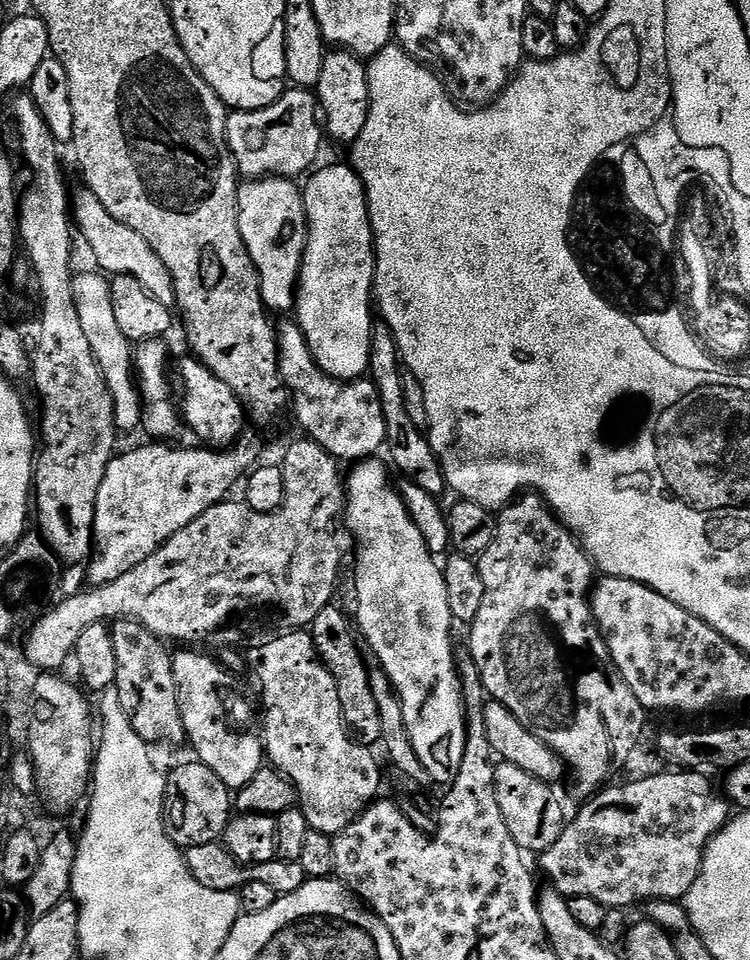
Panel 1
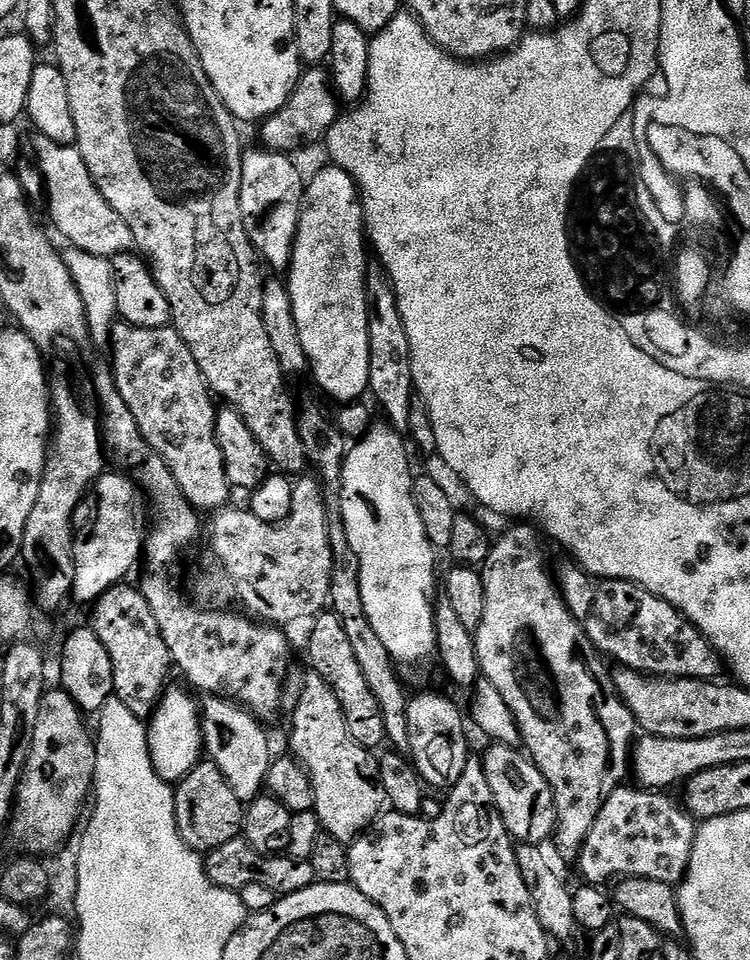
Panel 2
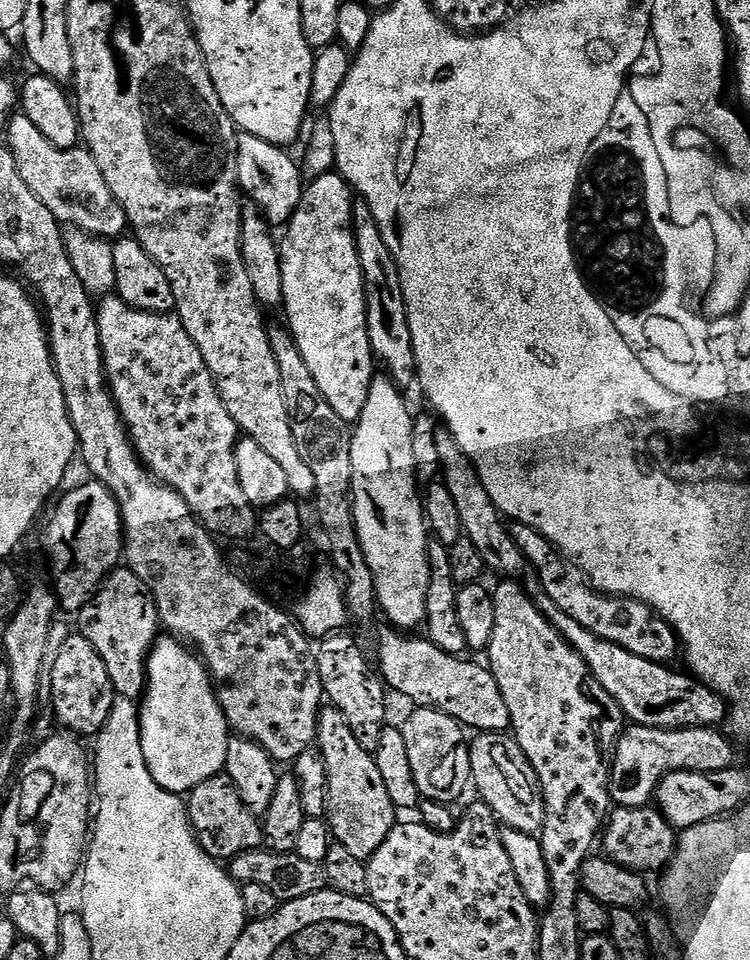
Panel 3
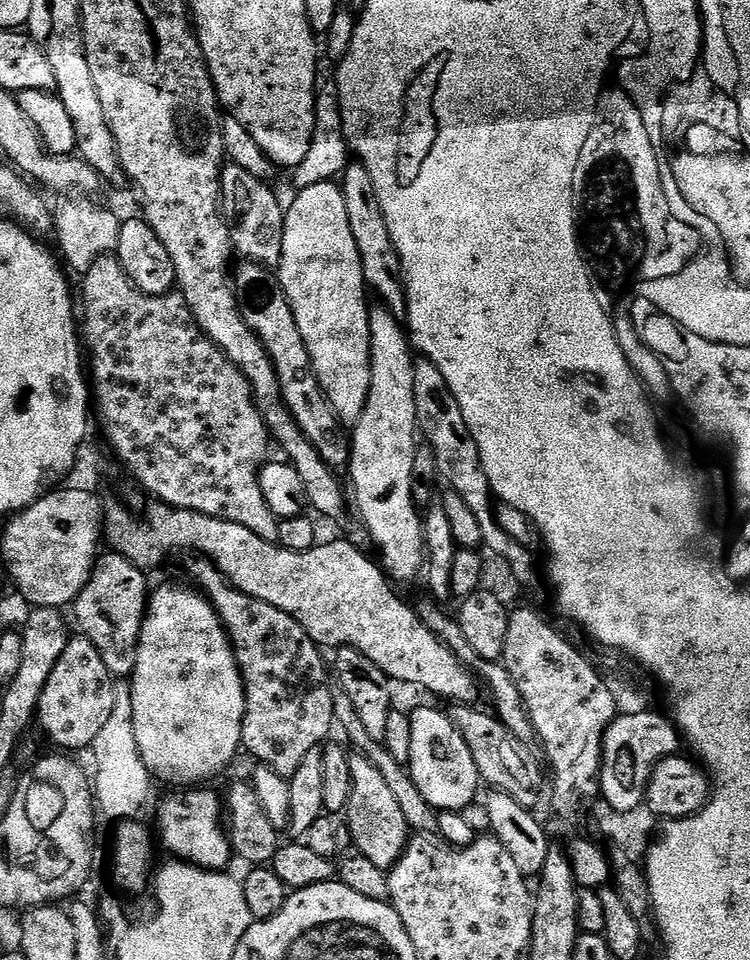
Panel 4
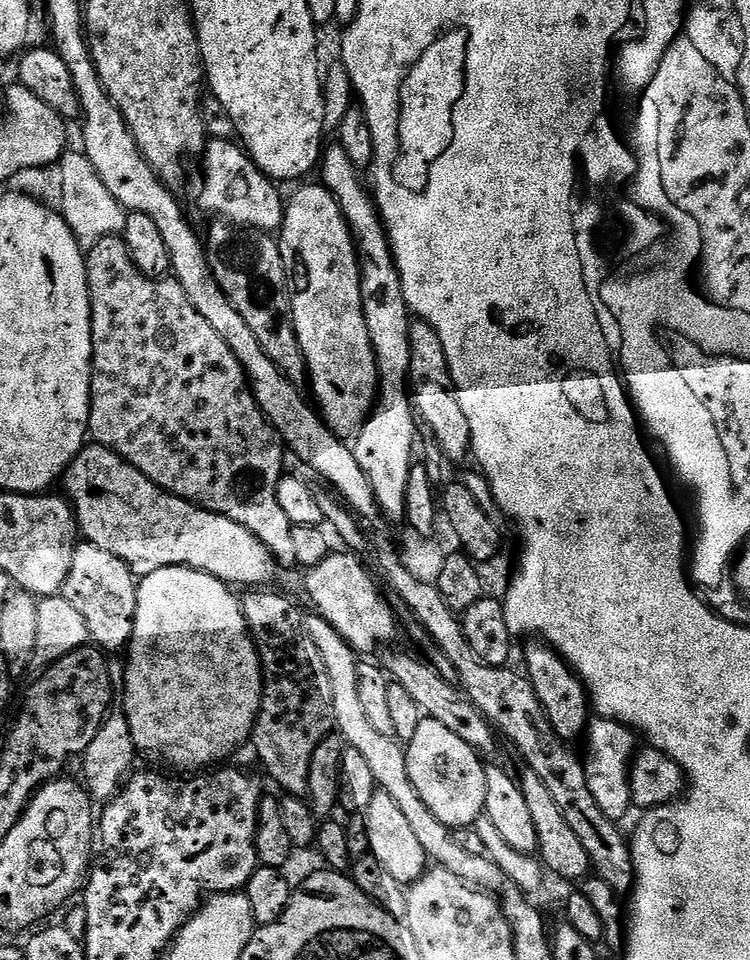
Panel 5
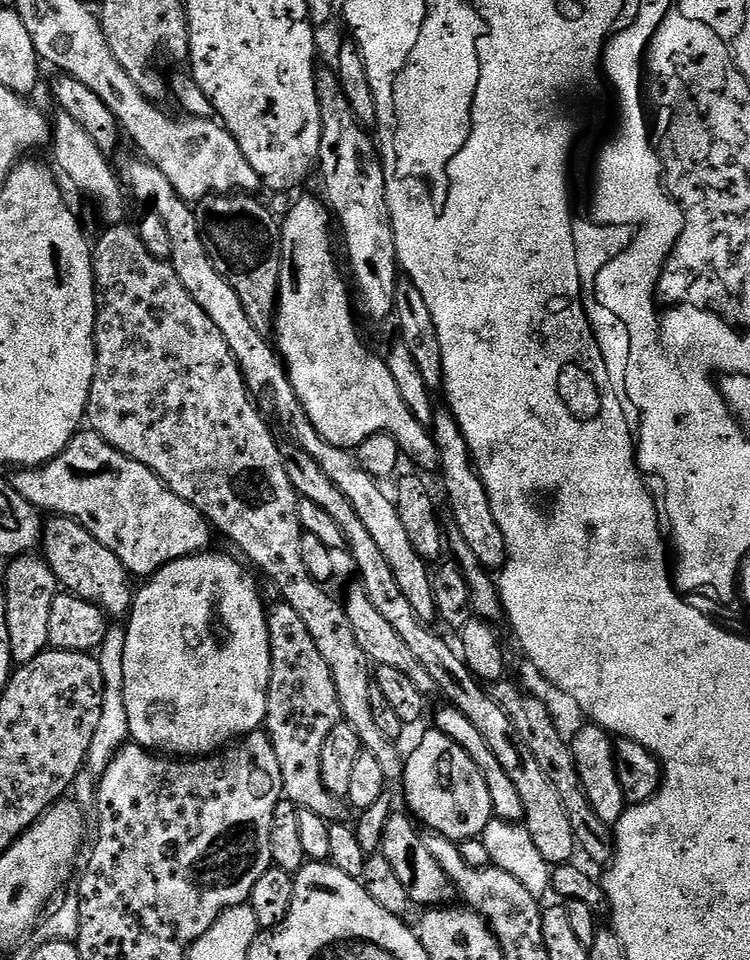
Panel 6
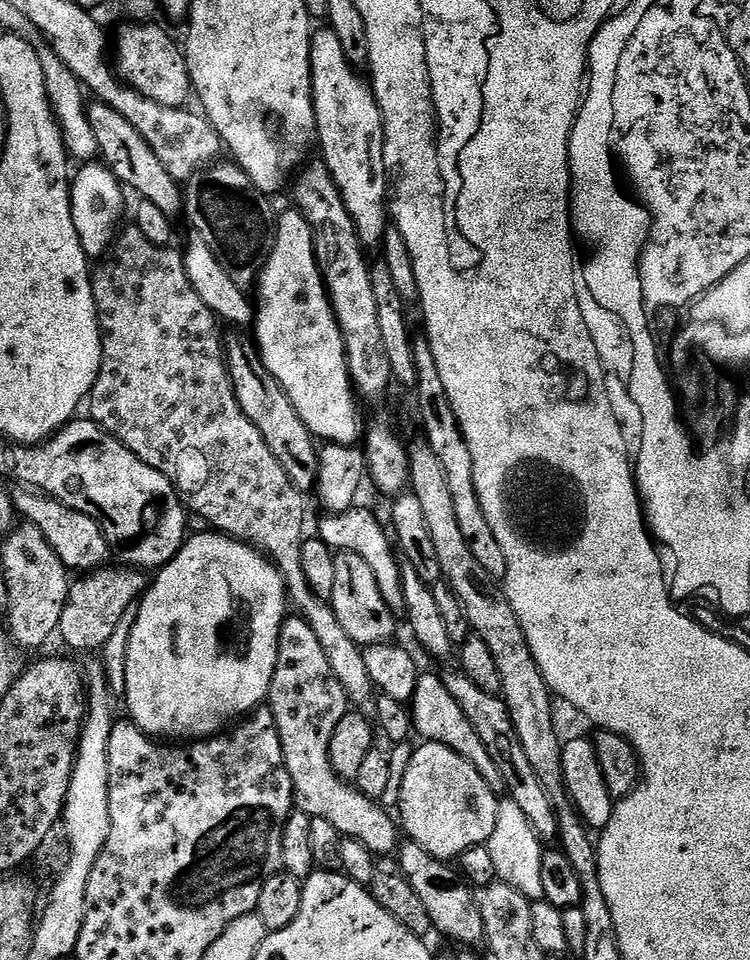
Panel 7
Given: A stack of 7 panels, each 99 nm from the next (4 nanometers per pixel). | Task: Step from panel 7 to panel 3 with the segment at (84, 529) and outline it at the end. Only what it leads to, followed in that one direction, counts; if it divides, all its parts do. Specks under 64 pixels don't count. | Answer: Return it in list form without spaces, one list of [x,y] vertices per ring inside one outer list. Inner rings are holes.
[[[127,566],[117,567],[96,589],[91,602],[78,614],[78,620],[79,635],[84,636],[86,642],[98,650],[102,662],[106,662],[106,670],[110,673],[110,682],[117,696],[139,701],[148,686],[148,655],[158,639],[156,628],[161,627],[152,589]]]

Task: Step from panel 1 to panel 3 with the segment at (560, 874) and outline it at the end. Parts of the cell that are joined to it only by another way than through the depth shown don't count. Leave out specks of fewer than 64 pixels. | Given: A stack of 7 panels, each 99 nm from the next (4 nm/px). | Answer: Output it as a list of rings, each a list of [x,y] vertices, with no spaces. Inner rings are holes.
[[[652,806],[617,807],[609,815],[602,832],[603,855],[614,863],[622,865],[623,868],[631,868],[641,874],[656,871],[659,873],[667,869],[676,854],[677,843],[677,829],[673,828],[670,822],[666,822],[664,815]]]

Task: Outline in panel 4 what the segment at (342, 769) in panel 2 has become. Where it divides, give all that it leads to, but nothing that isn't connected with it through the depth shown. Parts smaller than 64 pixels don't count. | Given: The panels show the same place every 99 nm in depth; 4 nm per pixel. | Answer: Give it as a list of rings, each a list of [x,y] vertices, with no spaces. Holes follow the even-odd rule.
[[[356,754],[350,759],[350,778],[352,779],[352,793],[348,799],[346,809],[346,825],[352,835],[355,851],[361,852],[374,866],[390,870],[399,862],[400,855],[410,839],[410,829],[402,809],[394,798],[386,778],[378,774],[378,766],[367,760],[365,756]]]

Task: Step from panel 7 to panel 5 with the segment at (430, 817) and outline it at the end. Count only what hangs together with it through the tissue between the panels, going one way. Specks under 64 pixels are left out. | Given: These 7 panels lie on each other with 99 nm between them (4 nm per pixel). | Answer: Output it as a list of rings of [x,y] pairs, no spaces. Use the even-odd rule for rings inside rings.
[[[427,718],[418,726],[414,738],[406,741],[406,751],[410,782],[414,782],[414,790],[418,790],[418,795],[422,798],[422,802],[426,802],[426,807],[434,813],[434,818],[438,818],[438,822],[453,830],[473,827],[476,819],[484,814],[486,806],[486,774],[484,773],[486,764],[480,753],[475,752],[466,742],[462,742],[458,734],[446,730],[442,722],[434,722]]]

